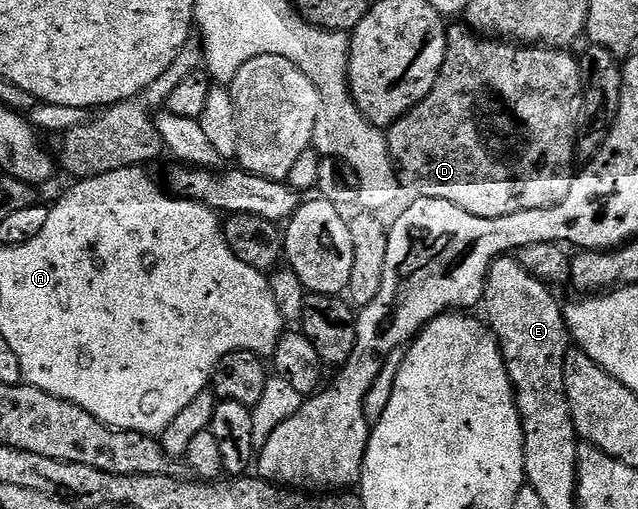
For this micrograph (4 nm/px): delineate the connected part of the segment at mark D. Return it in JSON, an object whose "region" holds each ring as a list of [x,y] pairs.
{"region":[[[450,26],[447,31],[447,53],[443,57],[443,69],[439,69],[439,77],[435,81],[435,85],[431,89],[431,93],[427,93],[427,97],[423,97],[423,101],[419,101],[411,108],[406,115],[399,117],[393,122],[392,127],[387,131],[387,150],[390,153],[390,159],[394,165],[394,171],[397,174],[400,186],[410,191],[410,196],[418,199],[434,199],[435,201],[451,201],[451,205],[459,205],[459,209],[467,209],[467,213],[471,213],[475,217],[507,217],[507,213],[519,213],[527,209],[547,209],[559,205],[563,201],[563,197],[567,197],[573,184],[575,174],[575,160],[577,159],[577,119],[581,116],[583,109],[583,93],[585,92],[585,82],[581,76],[581,64],[578,56],[568,55],[570,52],[565,49],[555,47],[547,47],[544,45],[518,45],[512,41],[502,41],[497,37],[482,37],[480,34],[474,33],[468,26],[461,27]]]}

